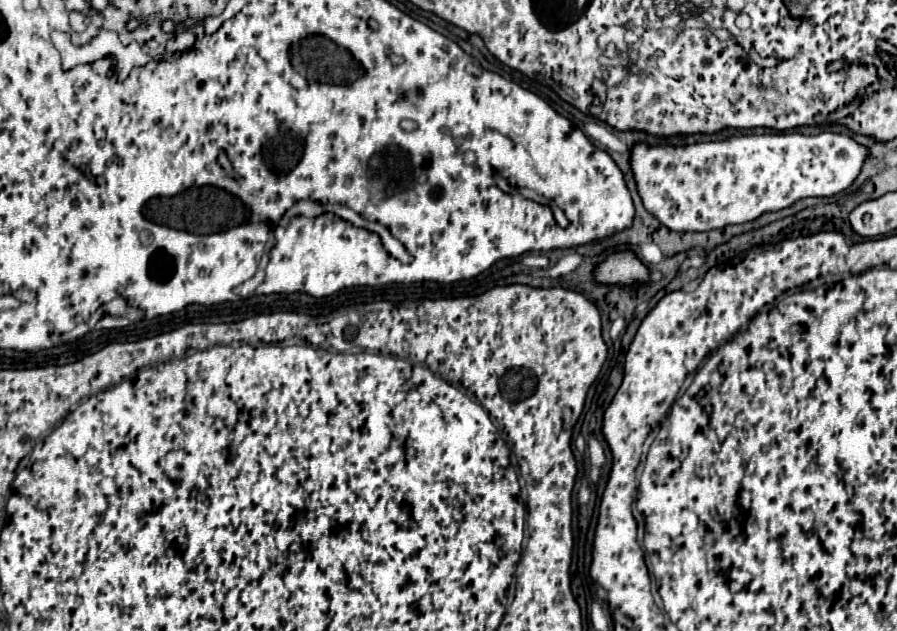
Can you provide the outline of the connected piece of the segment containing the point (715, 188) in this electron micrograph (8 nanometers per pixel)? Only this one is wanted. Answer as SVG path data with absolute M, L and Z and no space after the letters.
M762 133L738 135L728 141L700 143L690 147L648 147L634 145L630 151L638 193L644 207L672 231L708 231L722 229L732 223L746 223L766 211L790 207L804 197L830 197L844 191L858 177L868 149L858 145L852 137L836 133L820 133L806 137L800 133Z

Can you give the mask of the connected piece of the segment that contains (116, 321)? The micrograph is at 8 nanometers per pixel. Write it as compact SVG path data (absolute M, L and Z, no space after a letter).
M102 315L100 321L96 323L95 329L113 329L113 328L123 328L129 325L130 322L127 318L123 317L112 317L112 315Z

